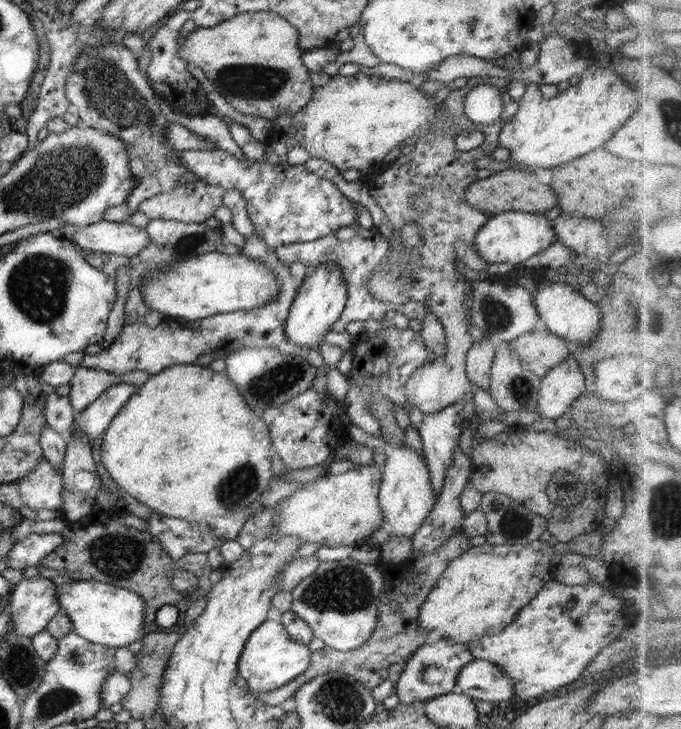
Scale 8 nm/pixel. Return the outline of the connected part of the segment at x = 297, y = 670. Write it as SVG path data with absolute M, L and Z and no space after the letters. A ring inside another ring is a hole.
M266 619L248 637L238 659L238 674L247 682L249 694L270 692L300 677L309 668L312 653L308 645L292 640L280 621Z

